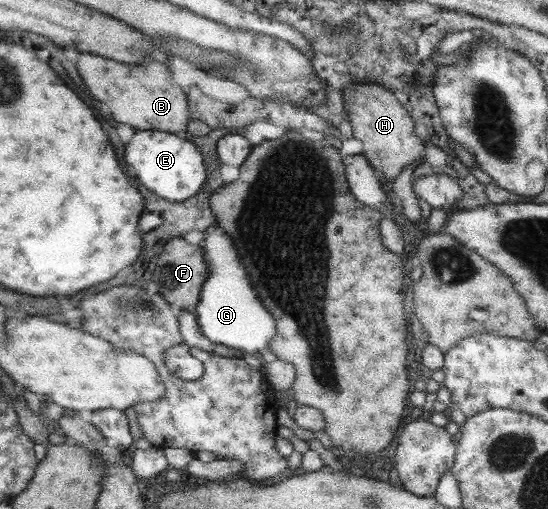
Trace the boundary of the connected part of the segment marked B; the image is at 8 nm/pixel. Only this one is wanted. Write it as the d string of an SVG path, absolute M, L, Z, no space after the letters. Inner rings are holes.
M78 55L76 67L82 73L82 79L90 89L90 93L98 101L110 107L114 121L128 123L140 131L158 129L158 131L174 131L176 134L186 133L186 125L191 116L186 105L186 95L172 81L172 73L166 65L150 59L144 67L140 65L128 67L110 59L104 61L102 57L96 55ZM138 85L140 85L140 95L138 95Z

